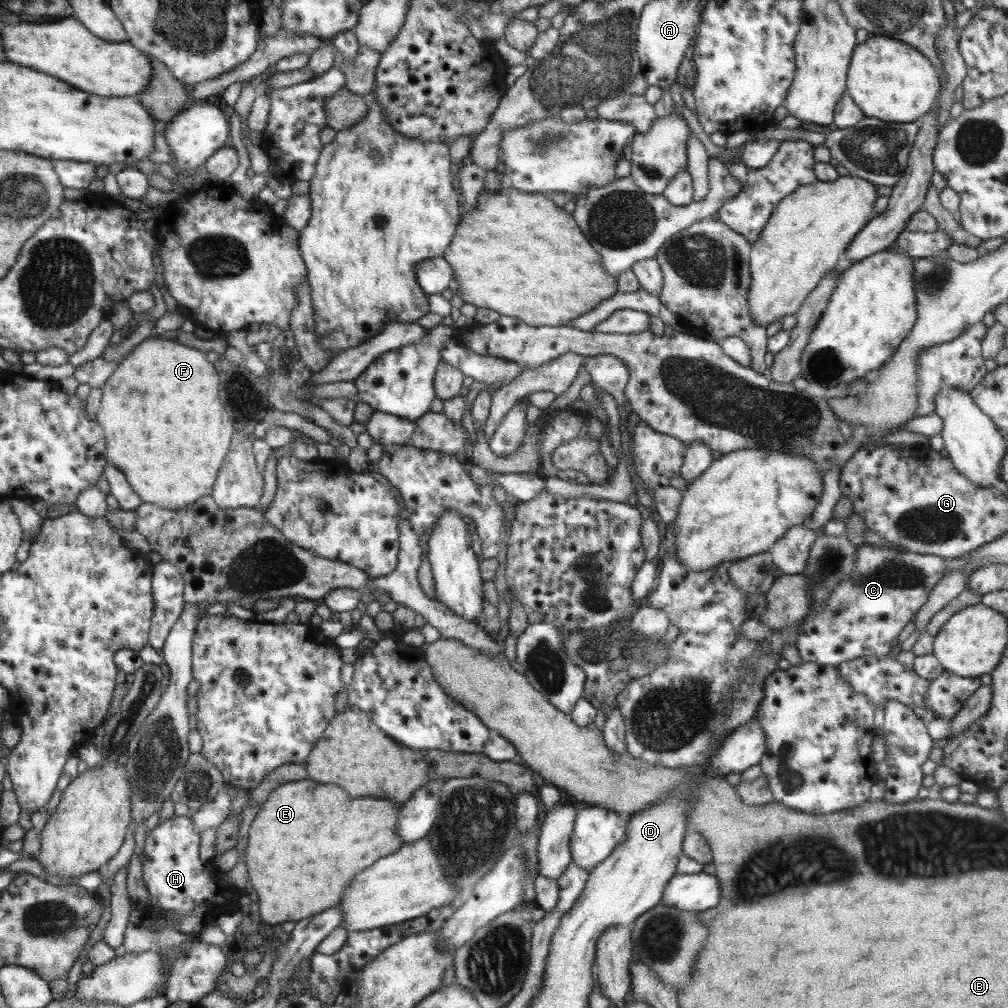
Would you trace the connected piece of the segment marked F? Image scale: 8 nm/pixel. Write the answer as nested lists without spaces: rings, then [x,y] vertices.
[[[152,335],[118,365],[102,386],[103,398],[95,417],[108,440],[108,464],[125,473],[144,502],[175,510],[211,494],[234,432],[229,414],[217,398],[217,384],[217,372],[205,360],[203,352],[181,346],[176,340]]]

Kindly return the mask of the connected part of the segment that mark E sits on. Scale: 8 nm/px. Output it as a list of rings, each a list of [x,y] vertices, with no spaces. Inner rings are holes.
[[[311,780],[287,782],[287,784],[283,784],[283,786],[279,786],[277,790],[273,790],[269,793],[267,802],[261,804],[261,808],[258,808],[258,810],[259,812],[255,814],[248,829],[247,845],[244,849],[244,862],[249,882],[251,882],[251,888],[255,890],[255,894],[257,894],[255,905],[258,907],[259,918],[270,925],[284,924],[289,927],[298,920],[311,916],[311,914],[316,915],[323,912],[325,908],[329,908],[329,906],[335,906],[337,902],[340,902],[339,896],[341,896],[345,884],[347,884],[357,872],[361,872],[363,868],[371,866],[377,858],[395,852],[403,844],[403,840],[400,840],[399,835],[393,834],[393,830],[397,830],[397,826],[395,826],[395,822],[397,822],[397,810],[395,810],[389,802],[371,800],[371,798],[349,800],[349,796],[347,796],[339,786],[333,786],[333,784],[325,784],[325,786],[323,786],[323,784],[313,784]]]

